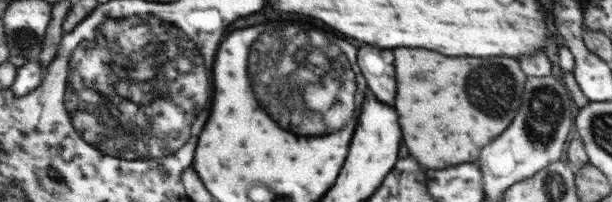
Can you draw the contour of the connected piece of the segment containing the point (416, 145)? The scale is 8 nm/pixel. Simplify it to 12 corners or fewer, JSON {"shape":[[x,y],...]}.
{"shape":[[392,50],[426,168],[476,162],[523,102],[515,58]]}

